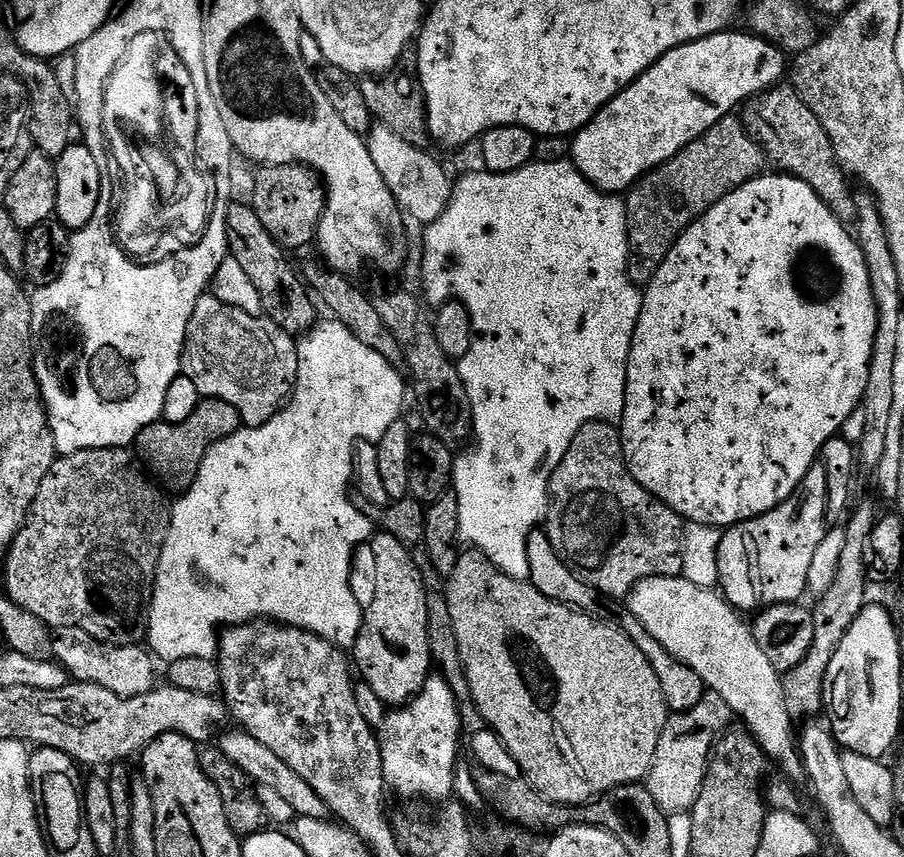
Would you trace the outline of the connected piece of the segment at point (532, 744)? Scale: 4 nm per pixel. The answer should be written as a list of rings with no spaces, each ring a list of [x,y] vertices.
[[[479,550],[461,551],[454,566],[454,574],[446,578],[444,593],[450,606],[454,638],[458,638],[458,654],[462,654],[462,666],[466,670],[466,682],[470,682],[470,694],[474,694],[474,702],[485,725],[504,743],[506,750],[520,767],[521,777],[528,781],[538,795],[552,804],[586,804],[611,793],[608,792],[611,788],[623,789],[629,784],[639,784],[647,777],[654,762],[654,754],[658,750],[658,738],[662,738],[662,730],[670,713],[666,698],[662,694],[662,685],[658,683],[658,674],[654,674],[654,666],[646,662],[646,654],[642,654],[642,650],[638,650],[638,646],[630,642],[630,638],[621,628],[607,620],[600,620],[596,616],[571,608],[568,604],[546,598],[546,594],[542,594],[528,580],[515,580],[498,570],[495,562]]]

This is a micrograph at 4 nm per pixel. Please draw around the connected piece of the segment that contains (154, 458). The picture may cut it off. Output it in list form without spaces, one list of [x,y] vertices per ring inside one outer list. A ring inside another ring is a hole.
[[[204,398],[194,410],[194,414],[190,414],[190,418],[186,418],[186,422],[177,424],[157,422],[142,428],[136,436],[134,448],[143,467],[169,493],[172,491],[176,492],[175,494],[183,494],[198,478],[199,468],[211,448],[216,443],[222,442],[223,439],[230,438],[235,432],[240,431],[241,427],[238,410],[234,410],[234,406],[230,406],[230,402]]]

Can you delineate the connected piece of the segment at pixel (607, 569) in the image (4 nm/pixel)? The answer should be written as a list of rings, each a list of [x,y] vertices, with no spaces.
[[[595,420],[574,434],[570,450],[566,450],[548,484],[546,531],[556,553],[577,576],[594,586],[600,595],[613,598],[627,597],[632,587],[646,578],[679,576],[684,570],[684,525],[675,510],[651,496],[630,474],[615,423]]]

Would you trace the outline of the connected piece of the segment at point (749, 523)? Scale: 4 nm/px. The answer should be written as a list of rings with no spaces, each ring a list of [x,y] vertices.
[[[833,438],[828,440],[823,446],[820,453],[816,456],[816,460],[810,466],[810,470],[802,478],[800,485],[794,489],[790,494],[790,498],[786,498],[774,510],[770,510],[761,516],[755,516],[753,520],[743,520],[740,524],[733,524],[731,528],[724,532],[724,537],[720,543],[718,550],[718,574],[720,575],[720,583],[718,585],[719,591],[722,593],[725,600],[732,605],[733,608],[739,610],[741,613],[748,614],[751,608],[759,609],[761,606],[769,606],[773,604],[795,604],[801,598],[800,595],[805,595],[808,592],[808,579],[810,578],[810,562],[814,562],[814,554],[818,551],[819,544],[822,543],[822,538],[826,538],[830,521],[828,515],[835,510],[836,504],[832,500],[836,500],[840,496],[840,492],[836,488],[848,488],[852,484],[852,471],[857,471],[858,456],[846,441],[840,440],[841,438]]]

